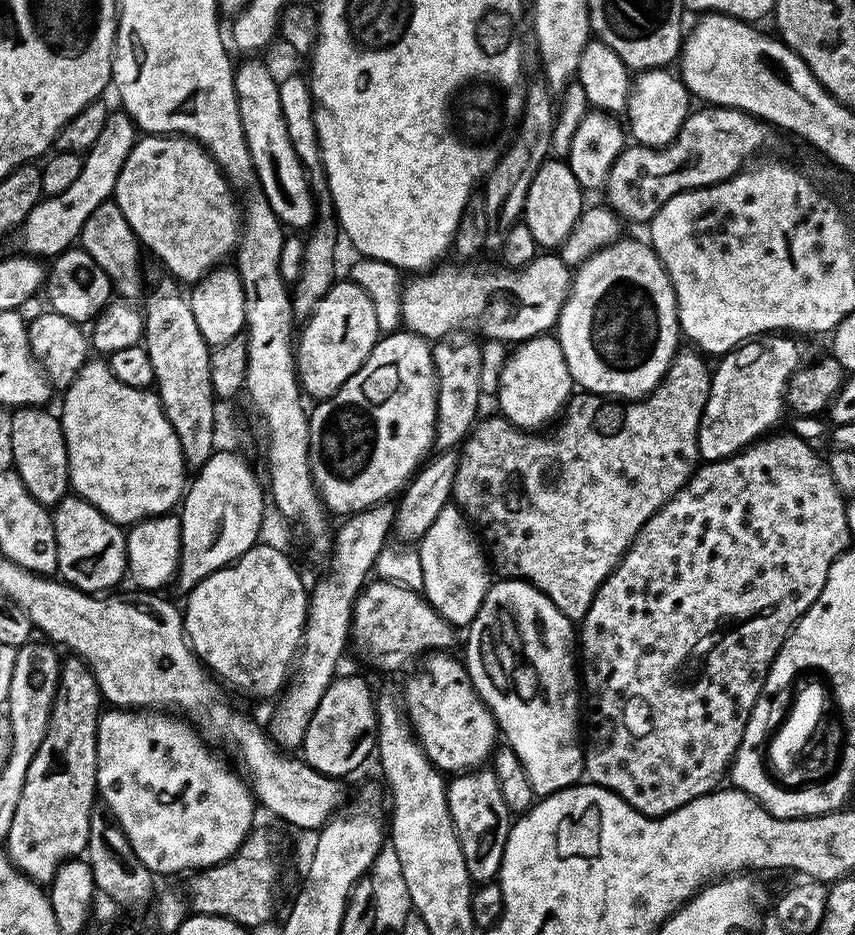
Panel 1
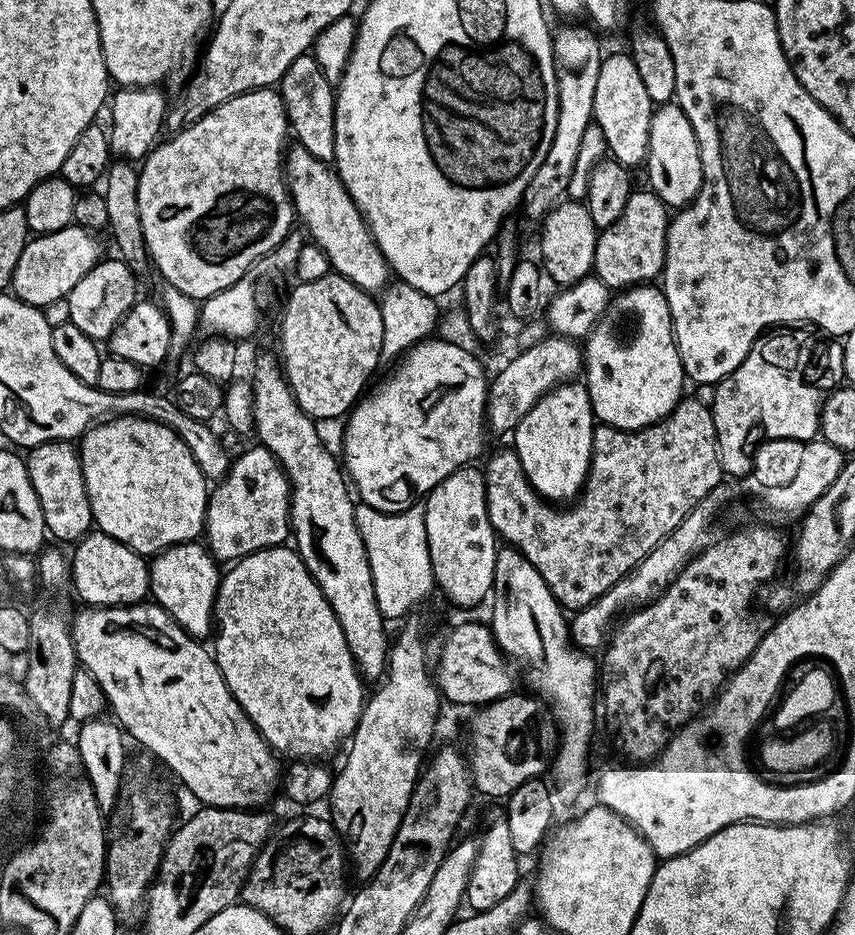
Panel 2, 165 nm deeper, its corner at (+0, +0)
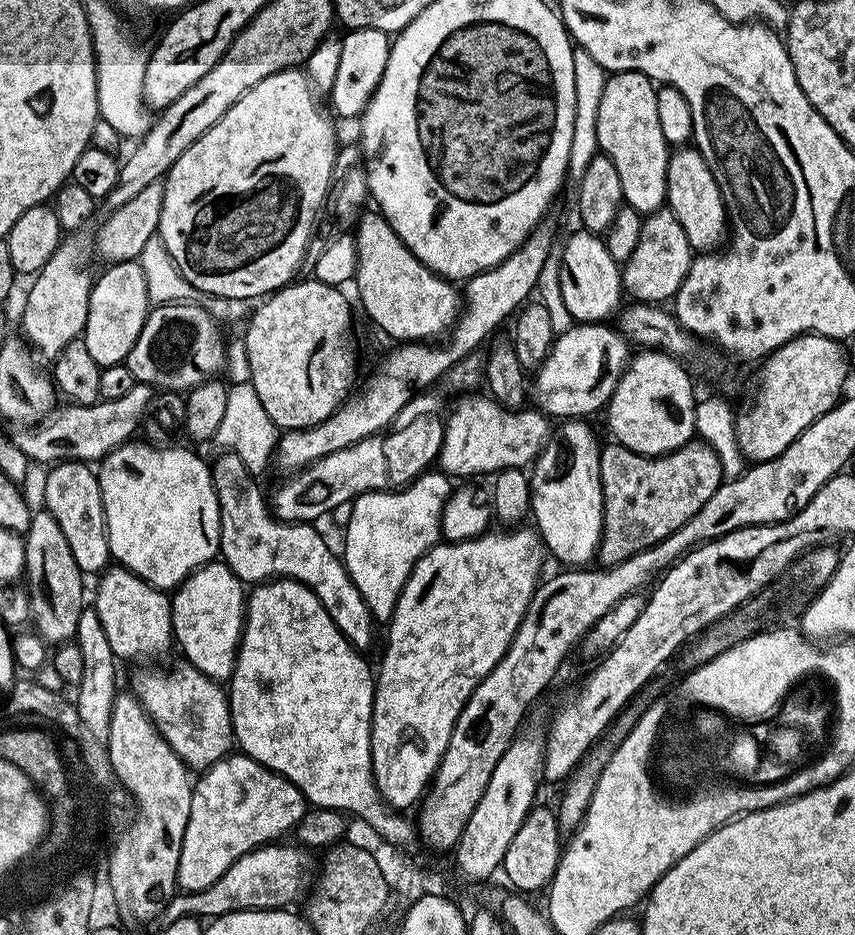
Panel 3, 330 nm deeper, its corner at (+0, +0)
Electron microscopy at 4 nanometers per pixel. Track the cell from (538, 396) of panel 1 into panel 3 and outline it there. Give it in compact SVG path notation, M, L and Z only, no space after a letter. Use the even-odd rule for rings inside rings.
M565 419L560 429L553 431L548 437L548 443L544 445L539 456L536 457L534 463L530 468L531 479L531 515L535 518L534 527L540 534L541 540L544 541L544 547L549 553L552 552L561 560L561 565L564 566L584 566L588 559L597 555L600 546L600 535L604 529L604 495L602 494L602 482L600 481L600 449L602 447L601 441L596 441L596 436L587 428L583 419Z

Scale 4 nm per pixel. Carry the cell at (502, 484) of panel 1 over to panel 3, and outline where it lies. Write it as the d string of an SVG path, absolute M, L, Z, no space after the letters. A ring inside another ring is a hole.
M699 438L664 456L643 456L625 444L605 443L600 449L604 529L600 535L599 563L611 566L626 562L626 558L674 534L710 502L710 494L718 490L723 476L718 454Z

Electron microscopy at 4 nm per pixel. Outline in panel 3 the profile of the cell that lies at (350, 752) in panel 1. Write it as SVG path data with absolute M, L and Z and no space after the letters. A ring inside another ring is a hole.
M243 754L223 756L217 764L211 764L207 770L201 771L199 776L192 785L190 822L186 822L182 854L178 858L176 882L184 892L201 892L214 886L214 882L218 882L218 878L222 878L222 874L226 874L226 870L230 870L230 866L234 866L234 862L242 858L242 854L287 837L284 835L287 832L289 835L295 829L310 807L298 786Z

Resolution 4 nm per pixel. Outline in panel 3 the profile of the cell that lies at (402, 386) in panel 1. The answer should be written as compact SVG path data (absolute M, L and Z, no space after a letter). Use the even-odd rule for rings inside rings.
M464 394L452 408L452 417L448 416L444 426L444 441L441 443L438 464L449 477L476 476L479 472L497 474L506 468L527 469L539 456L550 435L549 417L540 410L513 410L503 408L491 395L476 396Z

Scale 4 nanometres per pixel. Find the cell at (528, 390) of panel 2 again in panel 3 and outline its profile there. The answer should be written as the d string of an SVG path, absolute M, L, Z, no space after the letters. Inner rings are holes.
M581 321L573 324L570 329L557 335L550 354L535 371L532 380L532 398L537 402L535 405L549 417L558 417L558 420L586 418L588 414L599 409L601 411L607 405L617 388L617 382L621 380L622 374L628 367L628 361L632 356L632 350L629 348L631 348L629 341L621 335L619 329L607 323Z

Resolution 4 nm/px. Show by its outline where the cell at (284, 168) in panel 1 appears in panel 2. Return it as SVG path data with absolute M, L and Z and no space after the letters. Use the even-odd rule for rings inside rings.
M292 147L287 149L284 158L284 175L288 181L288 193L292 196L295 215L299 223L301 220L305 224L303 227L311 243L324 252L335 275L344 276L362 291L376 294L388 288L390 269L386 258L382 250L378 250L364 216L344 188L335 167L323 164L302 147Z

